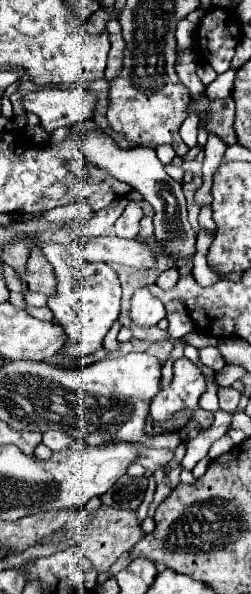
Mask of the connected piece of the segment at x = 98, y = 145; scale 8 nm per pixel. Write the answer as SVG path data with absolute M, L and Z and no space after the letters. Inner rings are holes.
M96 129L90 131L86 135L80 135L80 143L82 143L82 151L84 157L96 165L98 169L106 171L108 175L112 175L118 181L128 183L132 189L136 189L144 201L148 201L154 207L154 239L158 249L170 257L174 261L174 265L178 269L184 269L188 261L192 261L192 257L196 255L196 233L192 229L192 225L188 223L188 213L186 213L186 199L182 193L182 185L178 181L174 181L172 177L168 177L168 173L164 171L164 165L158 161L154 149L122 149L104 129Z

